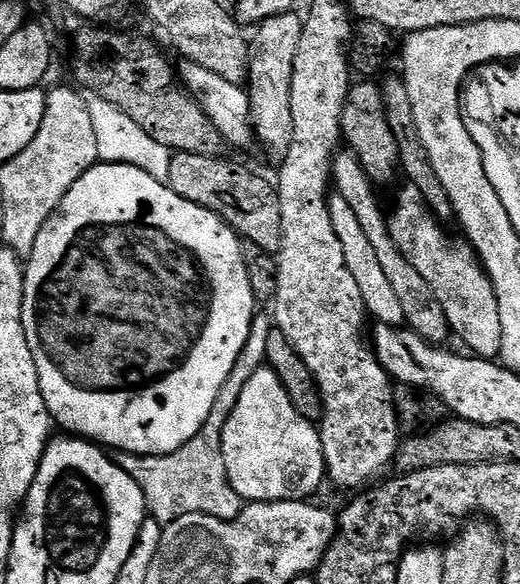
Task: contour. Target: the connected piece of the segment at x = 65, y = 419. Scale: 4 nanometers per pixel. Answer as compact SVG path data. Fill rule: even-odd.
M97 163L92 169L85 171L85 175L81 175L81 179L77 179L77 183L73 183L73 187L67 192L65 199L61 199L61 203L55 208L53 215L45 223L45 227L41 227L31 256L26 258L25 261L25 272L23 274L25 339L29 343L29 351L33 351L33 363L37 363L39 390L45 399L45 407L51 412L52 422L58 428L60 425L63 428L60 430L66 431L68 434L96 442L111 451L135 453L138 457L160 457L166 453L177 451L185 443L189 443L189 439L193 439L193 435L197 435L197 431L201 431L205 419L209 419L209 411L213 411L213 402L217 400L217 394L221 392L225 379L229 379L229 371L233 371L233 363L237 363L237 355L241 355L241 347L245 347L245 339L249 339L251 325L255 322L257 316L255 308L257 308L257 302L253 291L249 287L249 275L245 271L245 259L243 258L243 247L239 234L231 230L213 211L209 211L205 207L197 207L197 203L189 203L189 199L181 199L181 195L173 192L166 183L153 179L153 175L145 175L145 171L141 171L132 165Z

